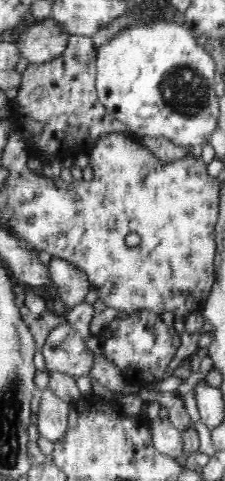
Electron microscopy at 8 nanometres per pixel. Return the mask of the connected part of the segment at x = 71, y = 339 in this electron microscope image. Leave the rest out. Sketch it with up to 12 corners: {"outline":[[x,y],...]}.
{"outline":[[68,322],[48,334],[42,354],[48,370],[74,379],[94,360]]}

